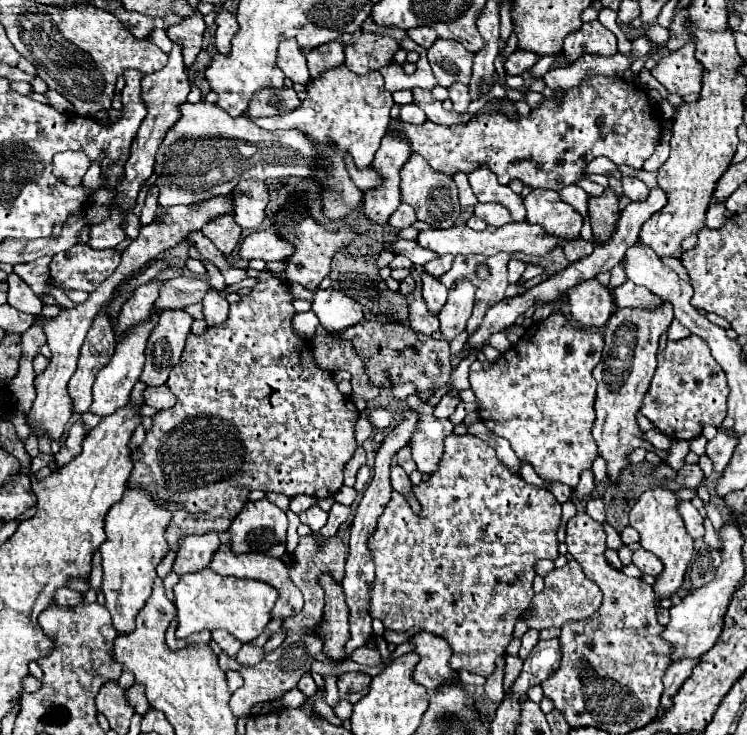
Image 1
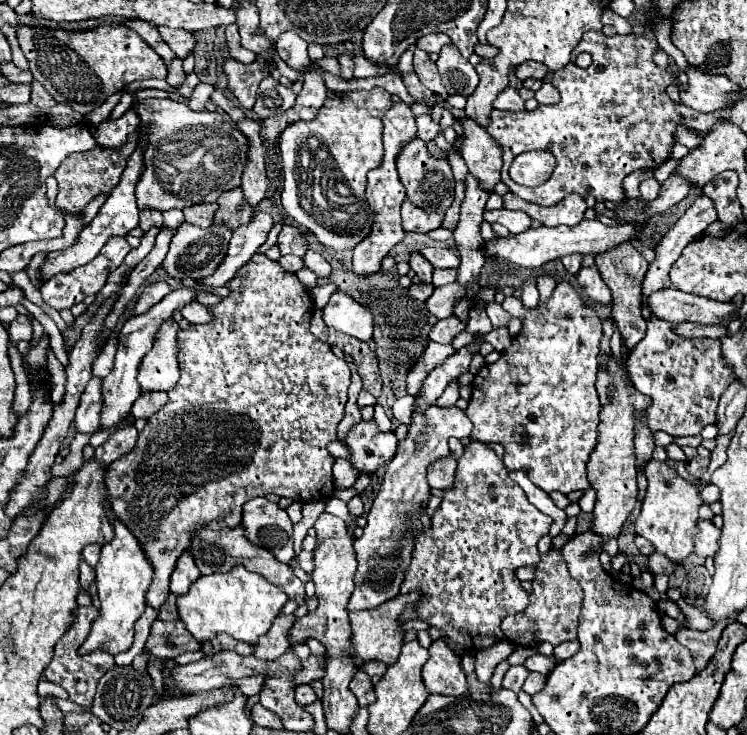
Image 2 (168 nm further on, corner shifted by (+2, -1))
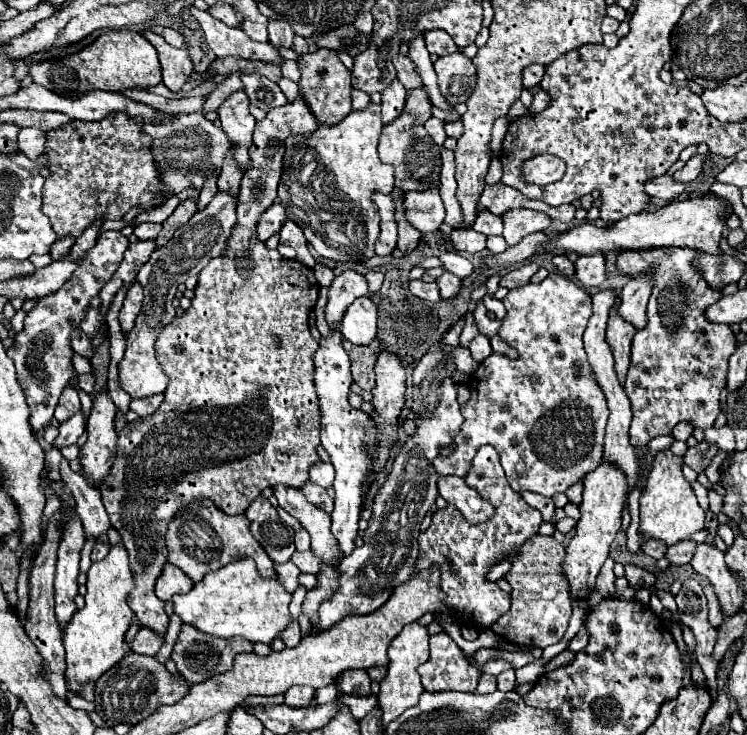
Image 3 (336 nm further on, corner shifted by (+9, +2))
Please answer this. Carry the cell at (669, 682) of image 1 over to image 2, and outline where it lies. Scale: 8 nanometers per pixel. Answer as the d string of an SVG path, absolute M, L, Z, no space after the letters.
M720 622L716 624L714 628L710 630L690 630L690 628L680 628L676 632L676 640L686 646L690 652L692 652L692 658L696 660L696 666L700 668L706 668L708 662L712 660L714 652L716 652L716 646L718 646L718 640L722 636L722 630L726 628L728 622Z

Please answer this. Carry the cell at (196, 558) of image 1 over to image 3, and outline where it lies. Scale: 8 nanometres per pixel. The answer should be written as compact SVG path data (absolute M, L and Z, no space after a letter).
M167 563L161 577L155 583L155 593L159 599L169 601L175 593L189 593L191 587L193 587L193 581L189 581L189 577L185 577L185 573L177 569L177 565Z

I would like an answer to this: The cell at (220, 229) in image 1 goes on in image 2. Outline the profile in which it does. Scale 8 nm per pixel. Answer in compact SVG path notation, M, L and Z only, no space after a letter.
M232 188L232 190L224 192L218 198L218 204L220 204L220 210L216 212L214 222L216 224L226 222L226 224L230 224L232 230L236 230L236 226L240 226L240 224L246 224L254 212L252 206L248 206L248 202L244 200L242 188Z

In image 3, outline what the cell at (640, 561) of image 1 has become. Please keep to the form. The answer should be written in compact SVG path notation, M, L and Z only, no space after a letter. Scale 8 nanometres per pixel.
M679 541L677 545L667 549L665 559L669 559L671 565L685 565L693 557L693 547L695 547L693 541Z

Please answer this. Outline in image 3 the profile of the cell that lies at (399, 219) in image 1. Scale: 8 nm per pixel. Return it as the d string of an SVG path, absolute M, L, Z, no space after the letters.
M411 191L405 193L405 217L421 233L439 231L439 225L445 219L445 207L439 197L439 191Z

